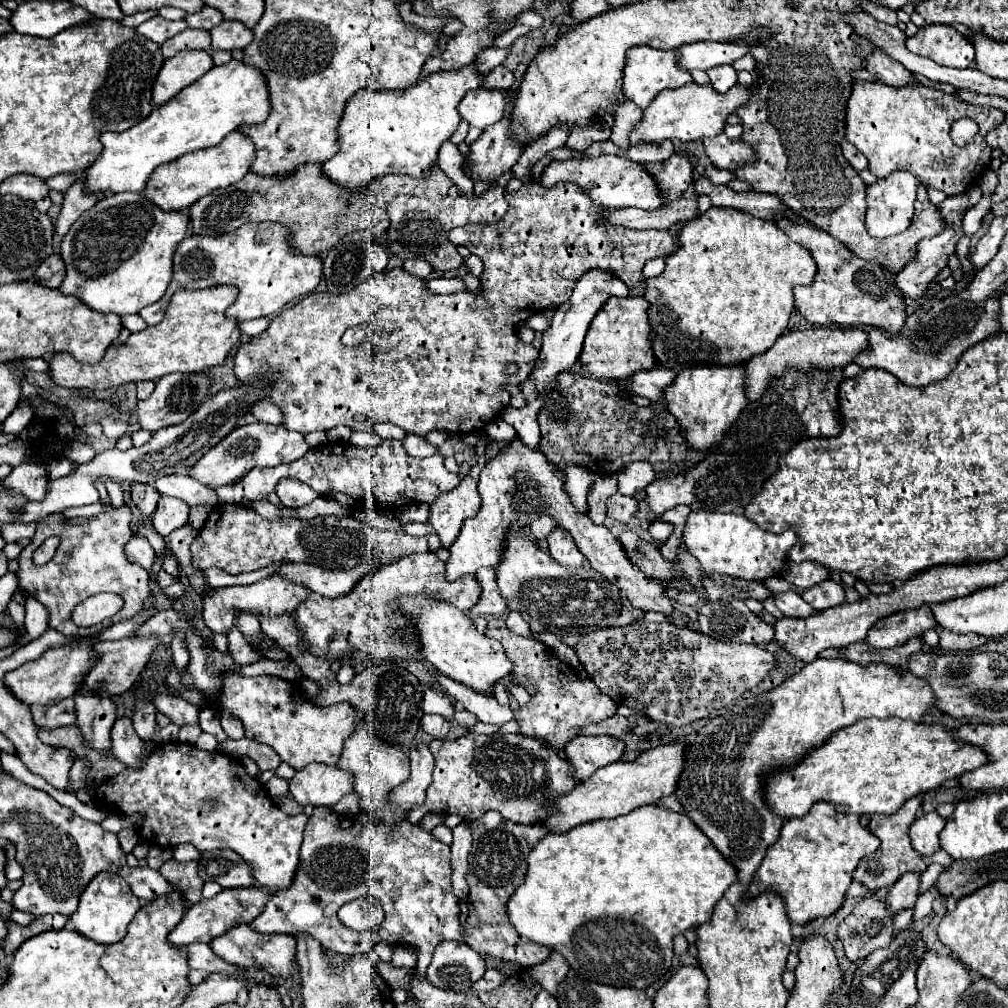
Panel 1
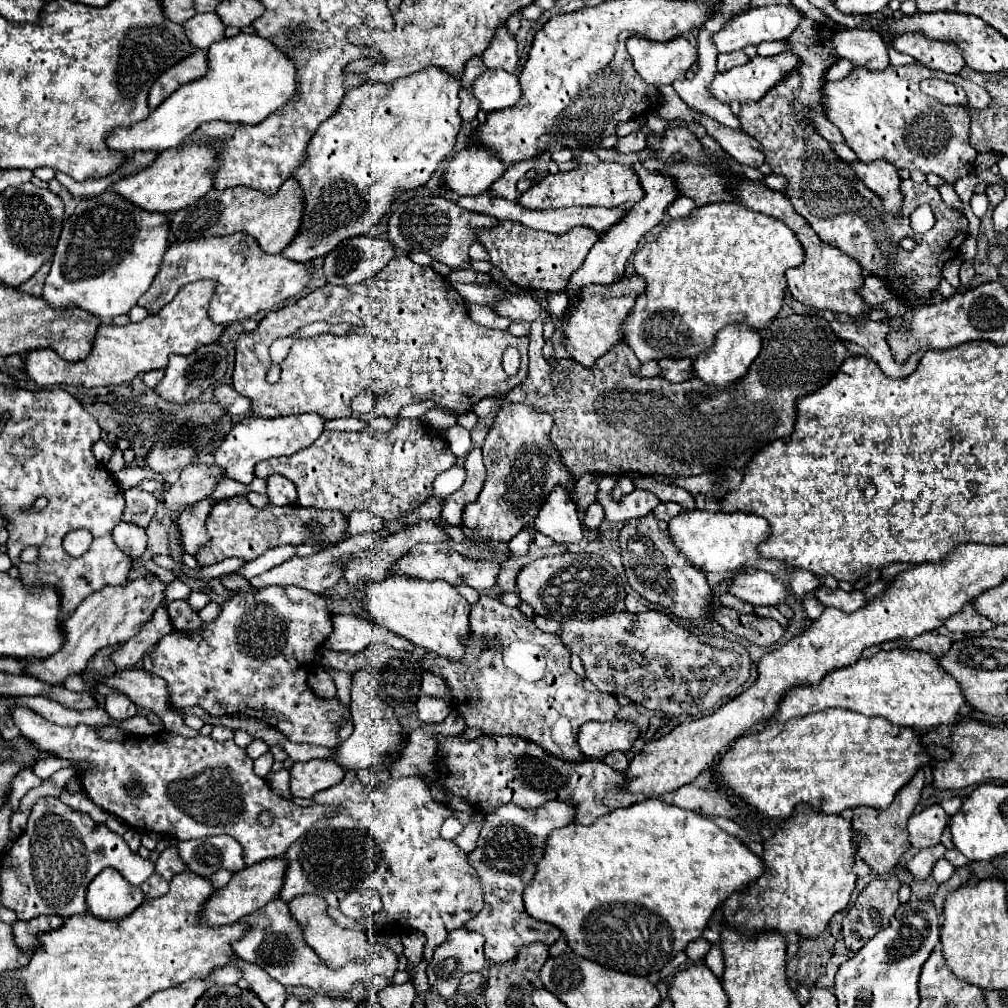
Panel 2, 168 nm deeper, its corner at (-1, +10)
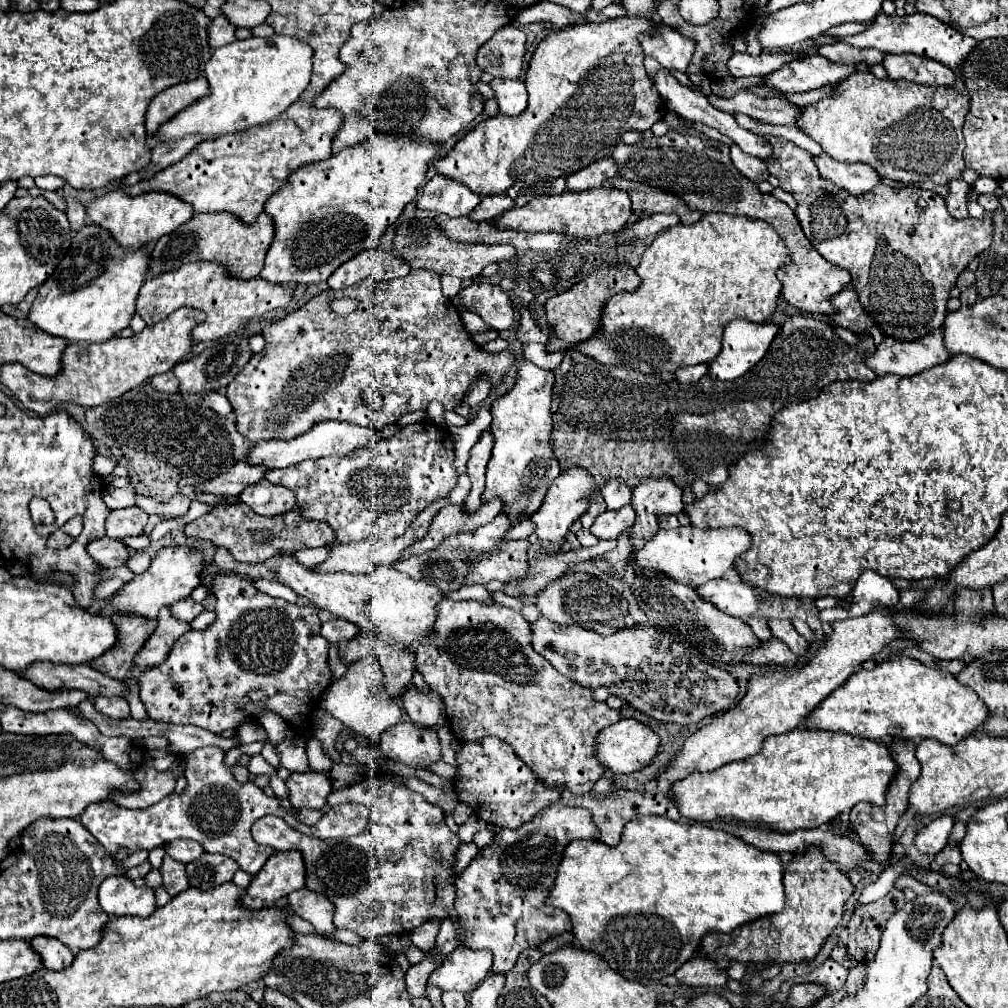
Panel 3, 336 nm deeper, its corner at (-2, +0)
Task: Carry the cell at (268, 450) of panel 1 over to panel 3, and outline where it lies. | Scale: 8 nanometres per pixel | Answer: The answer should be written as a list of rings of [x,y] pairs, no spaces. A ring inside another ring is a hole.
[[[323,421],[319,425],[315,425],[311,431],[307,431],[305,435],[299,435],[293,441],[263,441],[263,443],[255,443],[255,447],[251,449],[247,461],[249,463],[263,463],[269,469],[275,467],[289,467],[295,465],[299,461],[305,459],[321,459],[321,457],[331,457],[331,455],[347,455],[351,451],[355,451],[357,447],[367,447],[373,443],[379,443],[379,431],[371,429],[371,427],[359,427],[353,423],[345,423],[345,421]]]

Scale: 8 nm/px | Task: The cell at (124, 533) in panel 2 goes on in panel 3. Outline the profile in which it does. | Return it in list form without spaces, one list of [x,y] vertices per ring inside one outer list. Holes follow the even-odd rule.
[[[109,537],[91,541],[91,543],[87,545],[87,553],[89,553],[89,557],[91,557],[99,567],[107,567],[107,569],[125,565],[125,561],[127,561],[127,557],[129,557],[127,545],[123,545],[121,541],[109,539]]]

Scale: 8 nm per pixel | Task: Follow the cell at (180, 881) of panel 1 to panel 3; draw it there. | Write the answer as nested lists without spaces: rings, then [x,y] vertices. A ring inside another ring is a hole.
[[[165,855],[163,859],[163,865],[161,865],[161,875],[163,875],[163,887],[167,889],[167,893],[171,897],[179,895],[181,891],[185,891],[189,887],[187,883],[187,875],[185,875],[185,865],[175,861],[173,857]]]

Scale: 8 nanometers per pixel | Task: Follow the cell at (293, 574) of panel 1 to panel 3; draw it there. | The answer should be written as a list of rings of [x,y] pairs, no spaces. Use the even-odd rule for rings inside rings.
[[[491,499],[489,503],[483,503],[477,511],[465,511],[463,505],[447,505],[443,507],[431,521],[427,535],[415,543],[415,547],[409,547],[401,557],[421,555],[423,551],[431,551],[433,547],[439,547],[439,543],[455,533],[461,531],[475,531],[481,525],[487,525],[493,517],[497,517],[503,511],[501,499]]]

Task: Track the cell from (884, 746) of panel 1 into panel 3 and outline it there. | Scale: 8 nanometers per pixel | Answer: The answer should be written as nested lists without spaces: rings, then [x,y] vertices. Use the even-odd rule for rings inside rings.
[[[793,729],[789,733],[767,737],[761,751],[753,757],[727,763],[711,773],[693,771],[685,779],[675,781],[671,787],[671,799],[679,807],[681,815],[691,821],[727,821],[735,825],[791,833],[797,829],[813,829],[823,823],[831,823],[841,813],[851,811],[851,807],[859,801],[883,807],[883,791],[887,791],[887,783],[891,783],[891,775],[895,775],[895,761],[879,741],[853,737],[841,731]]]

